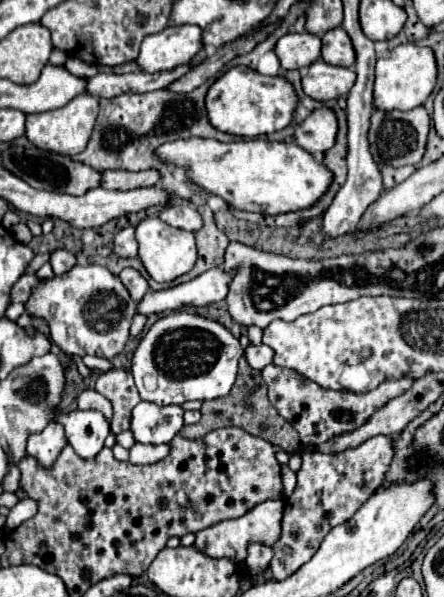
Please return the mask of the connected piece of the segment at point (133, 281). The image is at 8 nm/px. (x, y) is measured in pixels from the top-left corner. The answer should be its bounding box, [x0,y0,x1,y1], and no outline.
[118,268,150,302]

